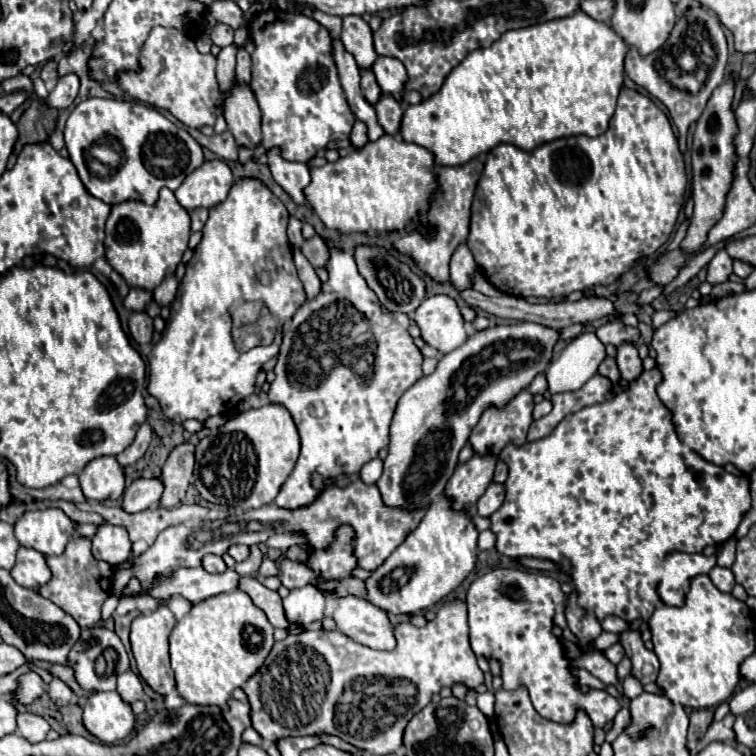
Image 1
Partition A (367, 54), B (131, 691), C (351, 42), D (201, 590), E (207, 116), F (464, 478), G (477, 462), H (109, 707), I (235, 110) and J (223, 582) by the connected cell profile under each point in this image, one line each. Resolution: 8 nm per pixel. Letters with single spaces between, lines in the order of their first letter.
A C
B
D J
E
F G
H
I

